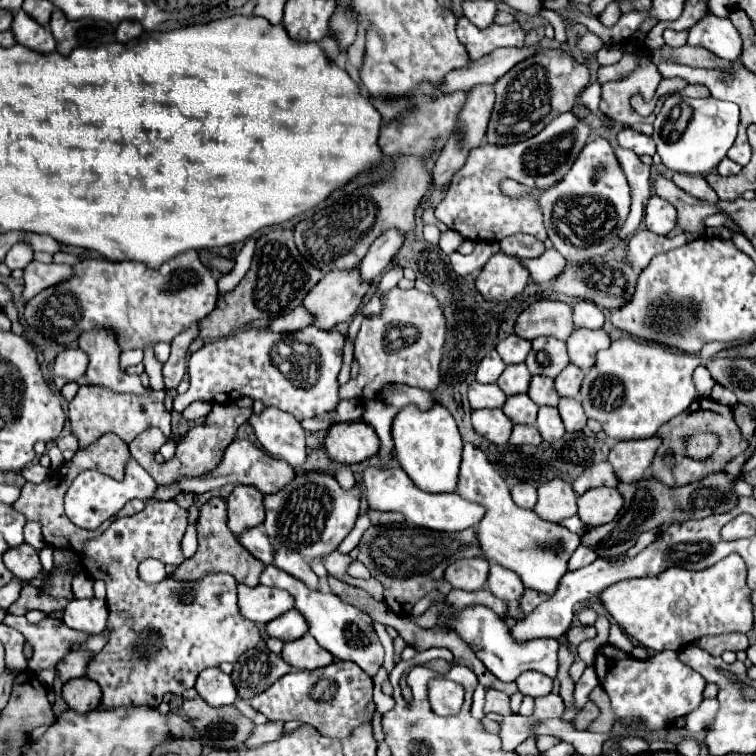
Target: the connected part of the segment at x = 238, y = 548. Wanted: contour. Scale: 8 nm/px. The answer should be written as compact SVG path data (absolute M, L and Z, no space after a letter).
M214 497L210 503L206 503L202 509L200 509L200 517L198 517L198 551L194 557L186 559L178 571L174 573L176 579L182 579L182 581L194 581L194 579L200 579L200 575L206 575L206 573L216 573L216 571L224 571L224 573L230 573L236 577L238 583L244 583L248 587L256 587L258 585L258 579L260 579L260 573L264 571L264 563L260 563L256 557L248 555L248 551L238 543L238 539L228 531L228 525L226 525L226 503L220 499L220 497Z

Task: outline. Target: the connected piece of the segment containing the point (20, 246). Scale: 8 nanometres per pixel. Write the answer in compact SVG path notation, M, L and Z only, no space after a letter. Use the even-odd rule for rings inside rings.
M20 241L20 243L16 243L16 247L10 249L10 253L6 255L6 261L4 263L10 269L24 269L34 259L32 255L34 255L32 247L26 241Z

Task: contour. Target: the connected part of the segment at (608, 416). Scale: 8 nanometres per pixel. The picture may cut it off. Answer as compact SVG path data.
M632 336L622 337L616 341L612 341L612 345L606 351L598 353L596 365L590 369L590 373L586 375L584 383L582 383L582 391L580 391L580 401L582 407L586 411L586 415L590 419L596 419L602 423L604 431L608 437L618 439L618 441L626 441L626 439L646 439L656 435L656 431L660 429L660 425L664 425L666 421L670 421L672 417L680 415L684 409L688 409L688 405L692 401L698 399L698 391L692 383L692 371L696 369L696 365L705 364L707 359L713 358L718 352L727 349L737 348L753 342L753 338L749 341L742 339L734 342L707 342L699 353L696 355L688 355L678 349L669 348L654 341L640 341L640 339Z

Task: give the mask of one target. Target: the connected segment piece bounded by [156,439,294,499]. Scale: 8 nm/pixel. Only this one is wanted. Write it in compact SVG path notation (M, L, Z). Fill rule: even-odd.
M236 439L228 451L224 453L224 459L220 461L220 465L216 467L216 471L202 475L200 479L184 479L184 483L176 483L172 487L158 487L156 497L160 499L172 499L174 495L178 495L180 491L190 491L190 493L206 493L206 491L214 491L220 489L228 483L238 483L238 485L252 485L256 487L260 493L272 493L272 491L280 491L280 487L284 487L288 481L294 479L294 469L290 463L284 463L284 459L276 459L272 455L268 455L266 451L258 449L254 443L250 443L248 439Z

